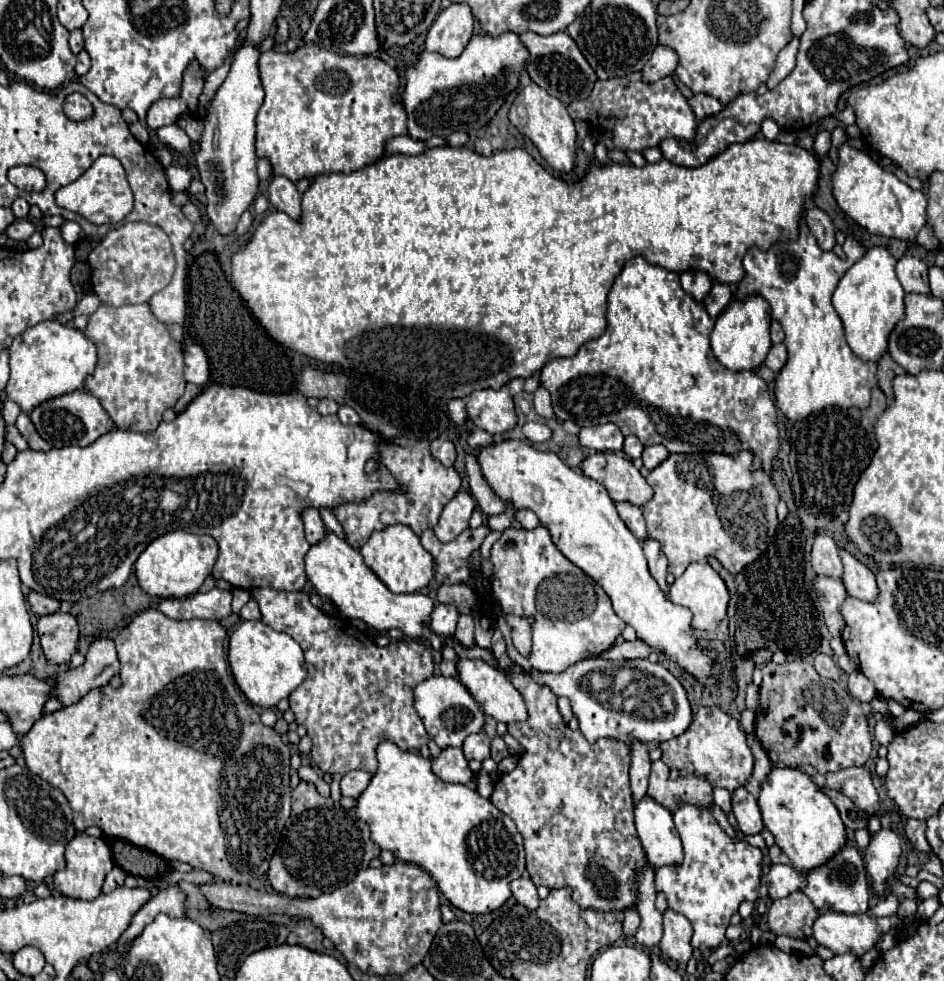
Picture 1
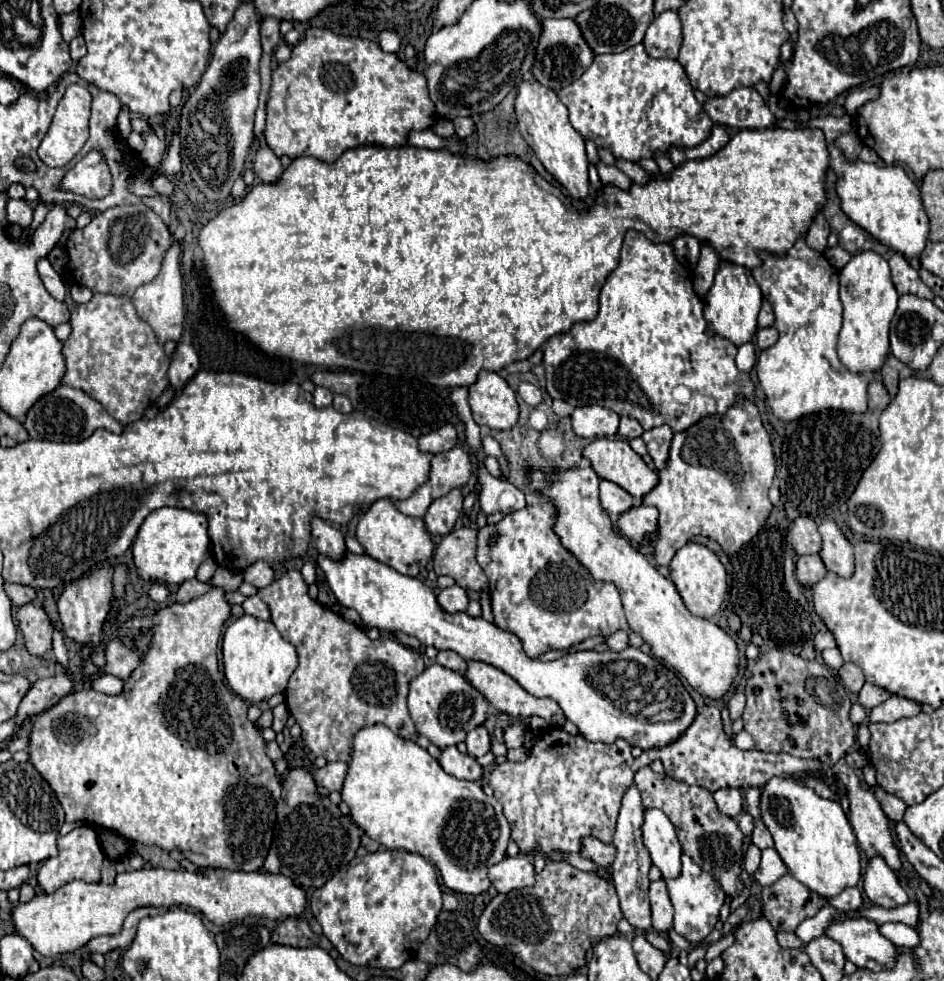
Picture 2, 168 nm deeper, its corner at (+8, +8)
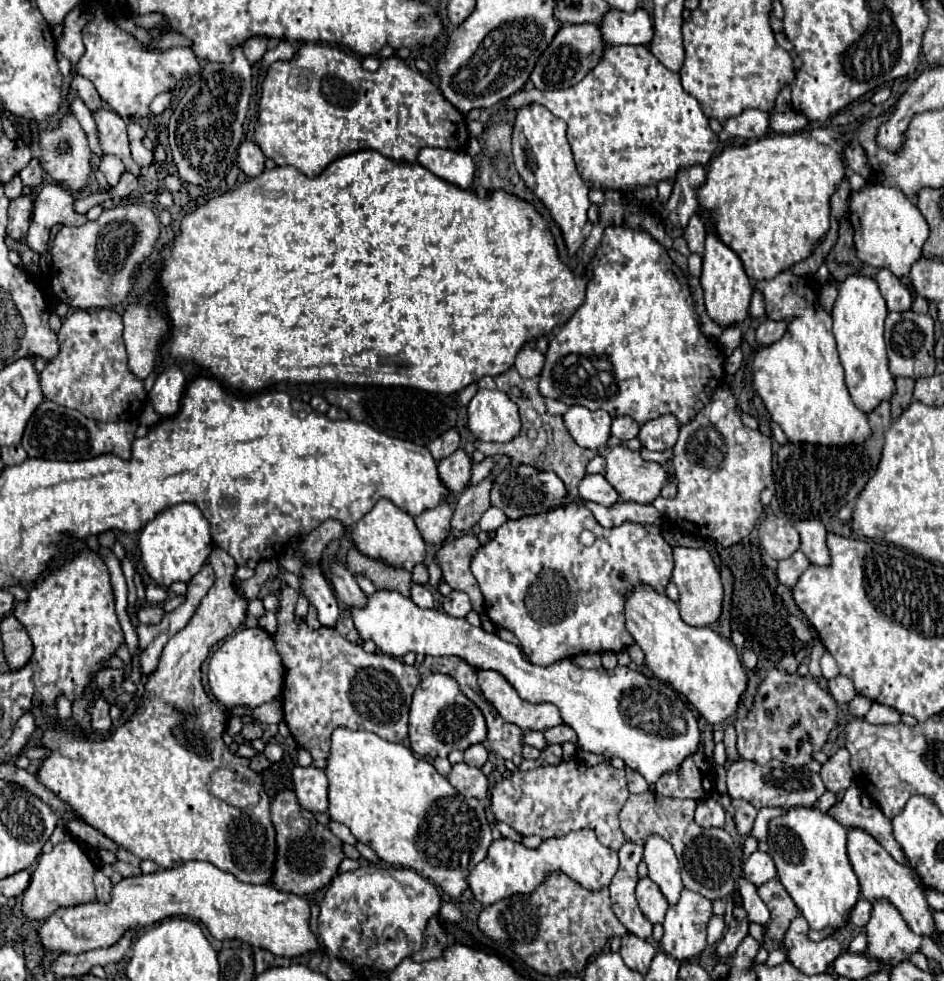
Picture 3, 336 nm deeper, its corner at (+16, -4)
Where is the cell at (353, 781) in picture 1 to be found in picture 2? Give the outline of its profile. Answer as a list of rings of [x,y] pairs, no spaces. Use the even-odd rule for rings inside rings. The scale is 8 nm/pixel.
[[[336,761],[336,763],[328,763],[326,767],[318,769],[314,781],[326,787],[328,791],[342,791],[342,783],[346,775],[348,775],[348,763]]]

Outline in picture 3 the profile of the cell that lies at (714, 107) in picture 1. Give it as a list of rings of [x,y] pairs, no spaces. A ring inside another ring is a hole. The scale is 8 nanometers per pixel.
[[[746,109],[742,115],[732,117],[724,123],[724,131],[718,135],[722,141],[732,137],[744,139],[760,139],[770,131],[770,113],[758,109]]]

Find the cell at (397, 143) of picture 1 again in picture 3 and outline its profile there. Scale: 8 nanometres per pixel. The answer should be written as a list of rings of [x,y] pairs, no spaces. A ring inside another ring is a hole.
[[[426,147],[418,155],[418,163],[432,171],[436,177],[460,187],[470,189],[474,179],[474,161],[464,151],[450,151],[450,149],[432,149]]]

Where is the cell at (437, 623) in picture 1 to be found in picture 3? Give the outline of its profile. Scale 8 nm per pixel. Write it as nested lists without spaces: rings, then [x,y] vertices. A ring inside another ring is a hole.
[[[452,591],[446,599],[444,599],[444,611],[452,617],[466,617],[472,611],[470,599],[466,593],[462,591]]]

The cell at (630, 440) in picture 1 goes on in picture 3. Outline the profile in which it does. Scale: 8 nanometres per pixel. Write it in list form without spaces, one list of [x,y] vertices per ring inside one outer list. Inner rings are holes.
[[[616,417],[612,421],[612,435],[620,437],[622,441],[636,437],[638,431],[640,431],[640,427],[636,425],[636,421],[632,421],[632,417]]]

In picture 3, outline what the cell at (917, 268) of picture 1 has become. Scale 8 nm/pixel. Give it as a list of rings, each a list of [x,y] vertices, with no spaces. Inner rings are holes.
[[[880,269],[878,275],[874,277],[874,281],[878,283],[882,297],[886,299],[888,311],[902,313],[902,311],[908,311],[912,307],[910,291],[898,281],[896,275],[892,275],[890,269]]]

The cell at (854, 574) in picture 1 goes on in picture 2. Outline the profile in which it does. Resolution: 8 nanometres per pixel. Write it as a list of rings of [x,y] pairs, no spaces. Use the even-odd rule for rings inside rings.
[[[832,521],[820,523],[820,535],[822,535],[822,551],[820,557],[828,571],[836,573],[838,577],[852,577],[854,569],[854,553],[848,539],[840,533],[838,525]]]

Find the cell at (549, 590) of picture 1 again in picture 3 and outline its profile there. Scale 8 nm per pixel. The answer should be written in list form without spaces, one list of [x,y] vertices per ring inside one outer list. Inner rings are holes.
[[[572,503],[536,517],[506,521],[496,531],[494,539],[482,545],[472,559],[472,573],[478,579],[486,599],[486,615],[496,627],[512,631],[518,637],[528,661],[536,665],[552,665],[578,653],[618,653],[628,649],[634,641],[626,629],[626,595],[638,585],[648,585],[658,593],[664,593],[670,583],[672,569],[672,547],[664,541],[658,529],[646,529],[644,525],[636,525],[632,521],[604,529],[594,519],[592,511],[582,503]],[[584,529],[596,535],[596,541],[590,547],[582,545],[578,539]],[[620,573],[626,573],[626,579],[620,579]]]

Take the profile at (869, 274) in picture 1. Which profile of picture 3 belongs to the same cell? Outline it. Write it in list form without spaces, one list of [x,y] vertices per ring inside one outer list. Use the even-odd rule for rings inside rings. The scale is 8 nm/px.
[[[850,275],[838,289],[838,299],[834,303],[832,309],[832,319],[834,319],[834,337],[838,343],[838,353],[840,353],[840,361],[844,365],[846,371],[846,385],[848,391],[852,395],[852,401],[856,403],[856,407],[864,413],[870,413],[872,409],[876,409],[876,405],[880,405],[880,401],[886,401],[894,395],[896,391],[896,383],[894,383],[894,375],[888,369],[888,355],[886,355],[886,345],[884,345],[884,319],[888,315],[886,309],[886,301],[880,295],[880,289],[876,285],[874,279],[870,277],[862,277],[862,275]]]

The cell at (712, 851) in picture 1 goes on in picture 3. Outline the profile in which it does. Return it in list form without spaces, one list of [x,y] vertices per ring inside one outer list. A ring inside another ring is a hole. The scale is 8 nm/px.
[[[684,889],[676,905],[672,905],[664,919],[662,949],[678,961],[700,955],[706,943],[706,923],[712,917],[712,905],[706,897]]]

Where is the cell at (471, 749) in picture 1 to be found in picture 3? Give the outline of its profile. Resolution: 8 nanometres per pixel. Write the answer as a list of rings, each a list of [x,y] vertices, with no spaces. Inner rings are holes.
[[[482,743],[472,745],[472,747],[468,747],[464,751],[464,763],[470,765],[470,767],[478,767],[480,769],[486,761],[488,761],[488,751],[486,751],[486,747]]]

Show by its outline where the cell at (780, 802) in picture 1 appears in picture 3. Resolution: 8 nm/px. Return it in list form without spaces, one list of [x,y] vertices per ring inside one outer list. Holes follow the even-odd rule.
[[[796,807],[770,821],[768,845],[778,869],[778,879],[794,899],[810,929],[846,927],[848,913],[858,901],[860,885],[846,855],[846,833],[846,827],[816,807]]]

